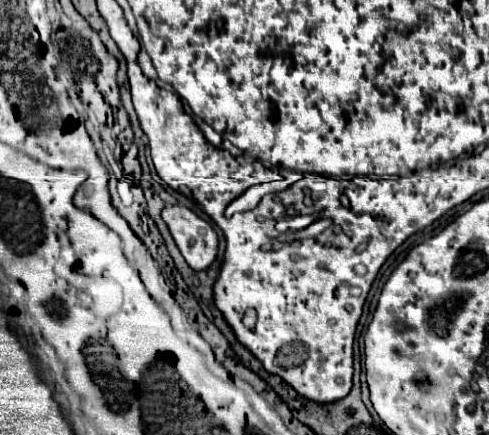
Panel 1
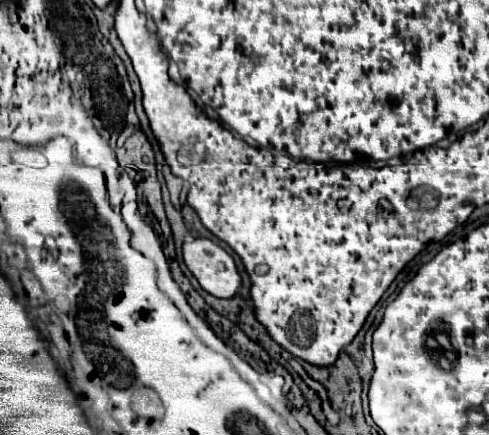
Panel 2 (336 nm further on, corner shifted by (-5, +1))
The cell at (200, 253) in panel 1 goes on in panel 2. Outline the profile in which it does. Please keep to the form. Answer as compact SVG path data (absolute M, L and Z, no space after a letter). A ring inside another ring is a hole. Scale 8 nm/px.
M198 238L186 242L184 264L194 274L202 290L206 290L212 296L232 298L242 284L234 258L212 240Z

